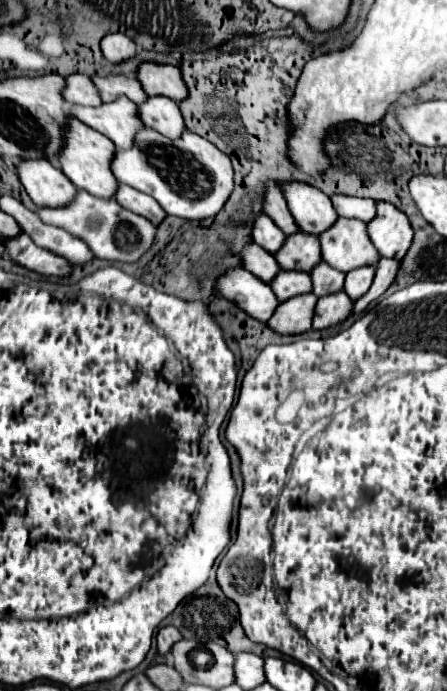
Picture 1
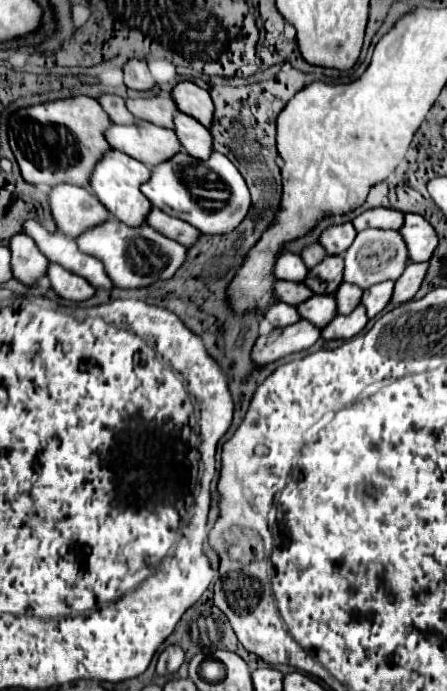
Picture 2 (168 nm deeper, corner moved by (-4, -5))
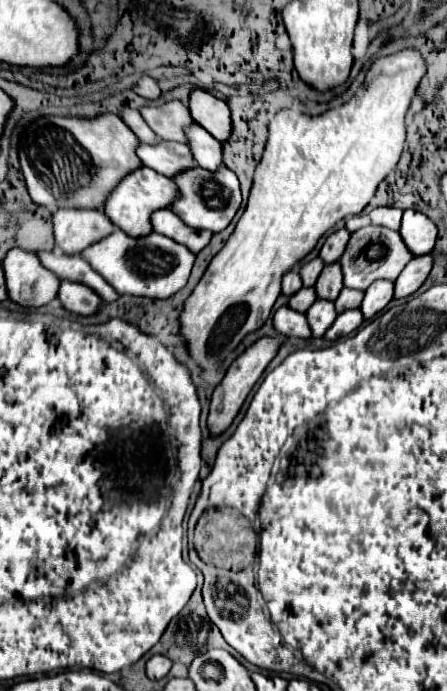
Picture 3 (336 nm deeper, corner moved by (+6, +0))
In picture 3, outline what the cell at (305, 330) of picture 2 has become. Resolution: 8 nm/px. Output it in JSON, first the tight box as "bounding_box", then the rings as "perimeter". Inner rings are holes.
{"bounding_box":[208,336,282,434],"perimeter":[[[262,336],[262,338],[258,338],[252,346],[248,346],[248,348],[230,364],[230,368],[228,368],[224,380],[216,386],[216,390],[214,390],[214,394],[212,394],[210,416],[208,416],[208,426],[210,426],[210,432],[212,432],[212,434],[224,432],[224,430],[232,424],[232,420],[234,420],[234,416],[238,414],[240,406],[244,404],[248,392],[250,392],[252,386],[258,382],[258,378],[262,376],[262,372],[266,370],[266,366],[270,364],[270,360],[278,354],[280,344],[282,344],[282,338],[280,338],[280,336]]]}

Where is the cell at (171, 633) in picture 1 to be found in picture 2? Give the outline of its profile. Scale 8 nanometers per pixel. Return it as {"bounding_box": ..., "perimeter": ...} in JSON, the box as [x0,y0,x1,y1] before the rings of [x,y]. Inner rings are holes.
{"bounding_box":[156,645,184,675],"perimeter":[[[168,645],[158,657],[156,673],[158,675],[172,675],[180,669],[182,663],[184,663],[184,651],[178,645]]]}

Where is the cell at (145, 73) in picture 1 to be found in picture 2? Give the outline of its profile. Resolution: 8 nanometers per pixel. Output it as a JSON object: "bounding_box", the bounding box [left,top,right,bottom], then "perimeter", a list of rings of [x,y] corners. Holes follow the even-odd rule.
{"bounding_box":[172,81,214,127],"perimeter":[[[182,81],[174,87],[172,91],[174,101],[178,103],[178,109],[190,117],[194,117],[196,121],[200,121],[204,127],[212,127],[212,119],[214,119],[214,103],[212,97],[206,89],[190,83],[190,81]]]}

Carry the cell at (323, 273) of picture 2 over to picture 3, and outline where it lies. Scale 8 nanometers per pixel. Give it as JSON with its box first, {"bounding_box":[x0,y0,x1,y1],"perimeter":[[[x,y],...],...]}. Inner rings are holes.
{"bounding_box":[316,262,344,300],"perimeter":[[[332,262],[332,264],[326,264],[322,274],[318,276],[316,280],[316,294],[318,298],[326,298],[326,300],[336,300],[340,290],[344,288],[342,284],[342,270],[340,270],[340,264],[338,262]]]}

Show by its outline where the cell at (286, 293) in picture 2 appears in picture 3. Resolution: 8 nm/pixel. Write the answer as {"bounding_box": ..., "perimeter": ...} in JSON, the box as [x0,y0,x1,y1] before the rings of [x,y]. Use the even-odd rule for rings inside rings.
{"bounding_box":[288,288,316,312],"perimeter":[[[302,288],[288,298],[288,306],[296,312],[306,312],[314,300],[316,300],[316,292],[312,288]]]}

